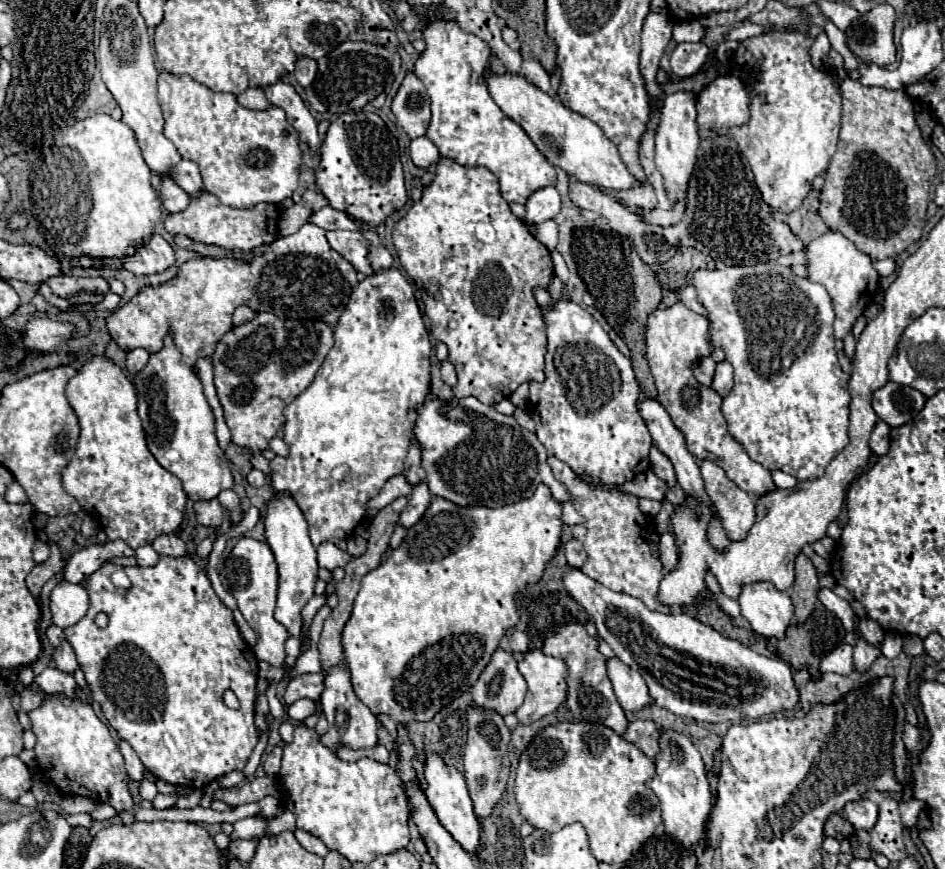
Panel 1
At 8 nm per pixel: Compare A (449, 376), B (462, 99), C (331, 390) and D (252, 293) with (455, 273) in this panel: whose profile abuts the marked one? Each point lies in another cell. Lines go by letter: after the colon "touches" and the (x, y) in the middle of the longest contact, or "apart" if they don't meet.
A: touches (455, 371)
B: touches (484, 167)
C: touches (410, 280)
D: apart

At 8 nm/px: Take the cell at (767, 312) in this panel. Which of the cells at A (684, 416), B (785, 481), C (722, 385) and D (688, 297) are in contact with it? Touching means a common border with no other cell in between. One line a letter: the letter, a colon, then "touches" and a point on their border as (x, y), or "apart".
A: touches (738, 441)
B: touches (786, 473)
C: touches (733, 377)
D: touches (697, 299)

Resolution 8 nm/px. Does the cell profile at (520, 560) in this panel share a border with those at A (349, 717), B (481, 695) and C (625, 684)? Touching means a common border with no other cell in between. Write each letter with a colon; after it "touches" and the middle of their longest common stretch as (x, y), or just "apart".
A: touches (356, 694)
B: touches (484, 667)
C: apart

